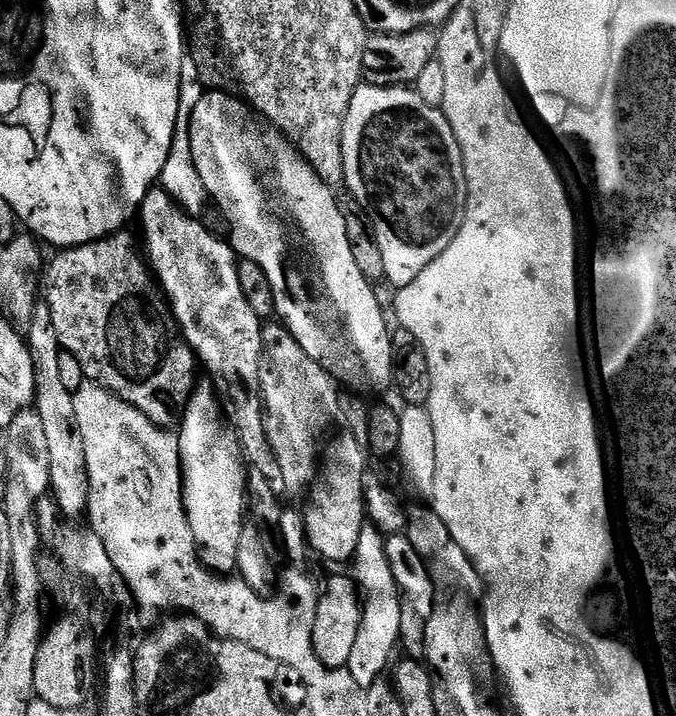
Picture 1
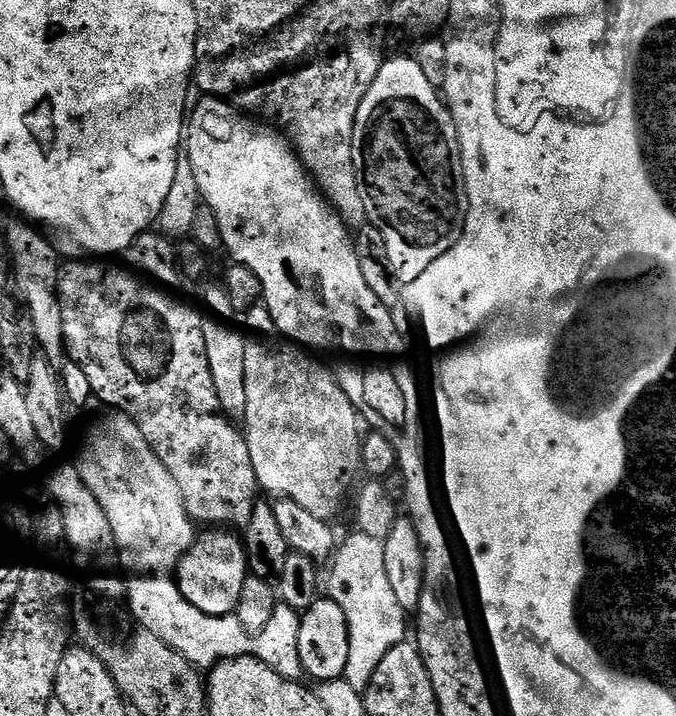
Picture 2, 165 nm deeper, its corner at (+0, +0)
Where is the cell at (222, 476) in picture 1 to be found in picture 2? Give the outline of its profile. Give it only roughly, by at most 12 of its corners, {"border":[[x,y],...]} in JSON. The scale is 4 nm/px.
{"border":[[228,530],[197,535],[174,573],[186,602],[230,616],[248,553]]}

